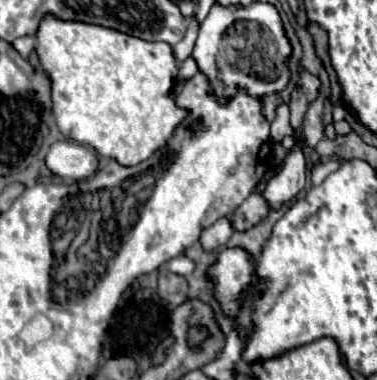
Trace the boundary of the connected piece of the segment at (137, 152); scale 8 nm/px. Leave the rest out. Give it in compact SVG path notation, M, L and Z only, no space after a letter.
M43 16L35 40L41 68L51 82L55 122L65 138L91 146L101 156L115 158L123 166L133 166L147 160L157 148L161 148L173 128L185 118L185 110L175 108L171 96L177 76L177 62L169 44L145 42L97 24L55 20L55 16Z

